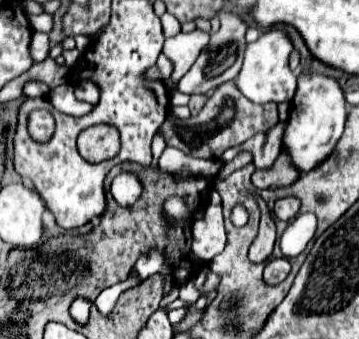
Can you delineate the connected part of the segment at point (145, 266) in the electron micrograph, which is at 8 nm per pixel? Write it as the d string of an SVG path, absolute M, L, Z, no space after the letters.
M149 252L149 254L143 254L137 264L135 264L135 270L139 274L139 280L145 280L149 278L151 274L155 272L169 272L169 268L165 266L165 260L159 252Z

